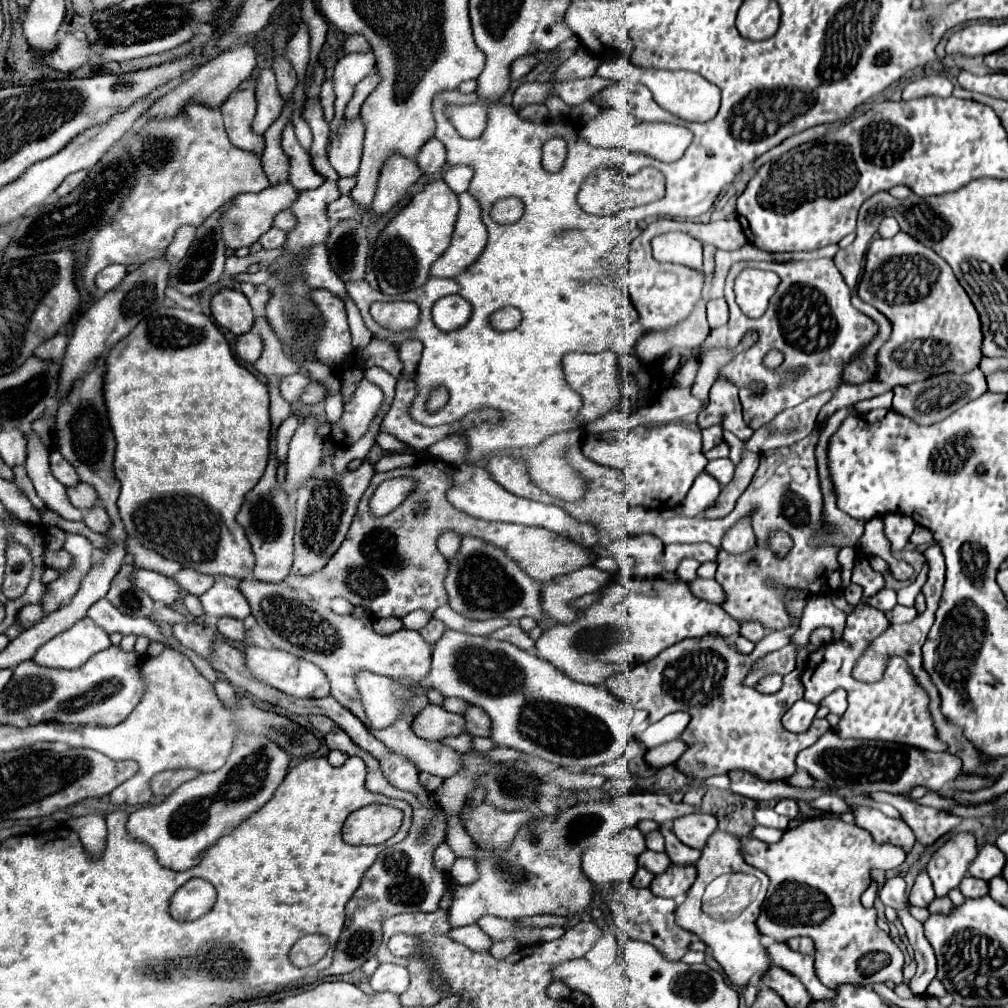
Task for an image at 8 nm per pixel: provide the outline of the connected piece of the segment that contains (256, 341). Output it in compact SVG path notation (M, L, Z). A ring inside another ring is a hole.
M248 331L244 335L238 337L236 341L236 355L242 359L242 361L248 361L248 363L254 363L262 353L262 341L260 341L260 335L256 335L254 331Z

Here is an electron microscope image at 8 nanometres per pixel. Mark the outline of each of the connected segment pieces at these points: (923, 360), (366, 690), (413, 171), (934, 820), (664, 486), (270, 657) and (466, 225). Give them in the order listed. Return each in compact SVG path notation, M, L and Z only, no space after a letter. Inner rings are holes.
M900 231L890 239L874 239L866 251L864 273L856 293L890 321L892 335L878 351L878 369L872 381L862 385L840 385L826 407L822 407L820 421L840 407L852 407L856 401L876 397L896 385L926 381L928 377L946 371L968 373L968 369L978 365L982 357L978 313L956 281L950 265L914 237ZM924 341L934 341L940 349L906 349Z
M360 671L354 677L362 705L372 727L392 725L398 717L404 701L404 687L400 681L392 681L370 671Z
M392 153L380 169L372 209L378 215L388 213L404 197L404 193L418 181L420 175L422 171L414 159L402 157L400 153Z
M875 792L868 797L876 802L894 805L922 845L932 845L938 837L942 837L962 821L960 815L952 815L950 811L938 811L934 815L934 807L924 807L908 801L903 794Z
M678 423L586 435L582 453L598 465L616 467L624 471L628 475L630 489L636 489L636 505L654 511L666 511L674 505L680 505L680 501L692 487L694 479L704 471L708 463L702 455L700 431L682 427Z
M246 647L242 653L246 657L246 669L250 671L250 675L260 679L262 683L272 685L274 689L278 689L278 691L282 691L286 695L312 697L312 699L320 699L320 697L328 697L330 695L328 679L310 661L302 661L300 657L296 657L296 655L288 653L288 651L264 649L264 647Z
M460 193L458 203L460 203L460 213L454 225L450 247L432 265L430 275L454 277L462 273L486 247L488 233L480 219L480 207L476 199L470 193Z

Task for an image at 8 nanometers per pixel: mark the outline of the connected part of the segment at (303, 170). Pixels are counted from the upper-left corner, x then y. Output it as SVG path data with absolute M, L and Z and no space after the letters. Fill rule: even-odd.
M292 121L286 123L282 131L282 149L290 159L290 183L298 191L310 191L318 185L324 183L324 177L320 177L312 167L310 167L310 155L304 151L294 135L294 125Z

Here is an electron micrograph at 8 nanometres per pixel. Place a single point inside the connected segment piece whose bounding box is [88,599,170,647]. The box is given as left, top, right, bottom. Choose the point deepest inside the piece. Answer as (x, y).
(102, 613)

